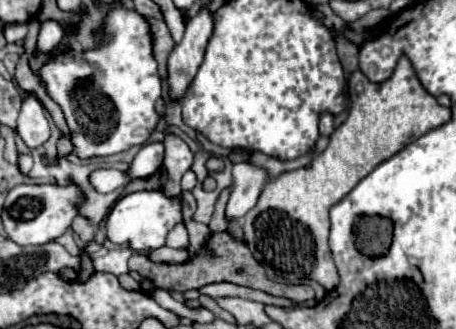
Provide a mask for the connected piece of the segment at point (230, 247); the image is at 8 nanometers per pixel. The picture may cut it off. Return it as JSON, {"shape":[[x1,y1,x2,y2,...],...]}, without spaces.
{"shape":[[228,231,222,233,214,233,208,237,208,241,202,245,202,249,188,261,184,263,156,263,152,261,146,253,140,255,132,255,128,261,128,267,132,271,136,271,140,277,148,277,150,281,154,281,154,285,158,289,166,289,166,291,188,291,188,289,200,289,204,285,210,283,220,283,220,281,228,281,228,283,236,283,236,285,244,285,244,287,252,287,252,289,262,289,270,295,278,295,278,297,288,297,294,303,304,303,308,299,314,299,314,291,310,285,280,285,274,283,266,277,266,271,262,269,262,265,258,265,258,261,252,257,248,245,244,241,234,239]]}

